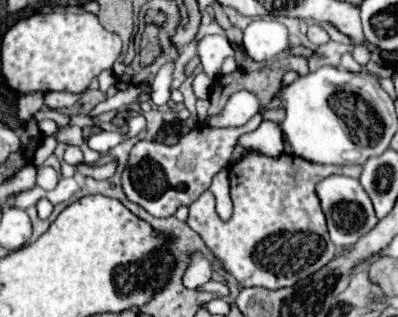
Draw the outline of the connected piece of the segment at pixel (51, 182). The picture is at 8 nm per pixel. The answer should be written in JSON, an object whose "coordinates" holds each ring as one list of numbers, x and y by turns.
{"coordinates":[[40,168,38,170,38,176,36,176,36,184,50,190,50,188,56,188,58,184,58,174,54,168]]}

